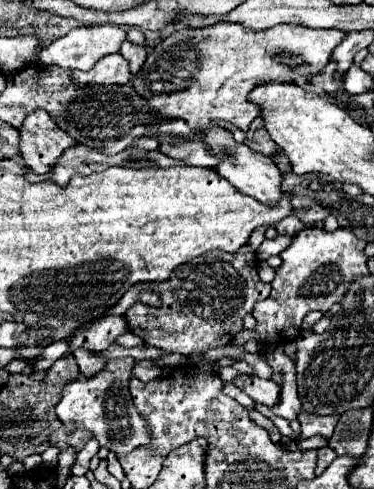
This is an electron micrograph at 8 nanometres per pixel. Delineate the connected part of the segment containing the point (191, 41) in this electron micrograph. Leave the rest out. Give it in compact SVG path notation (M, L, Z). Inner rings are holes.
M220 23L206 29L182 29L166 37L162 43L158 43L146 57L142 69L132 75L132 87L134 91L146 99L146 109L156 119L182 119L186 121L196 133L204 133L212 127L222 127L232 133L232 137L242 143L246 139L248 125L260 115L260 107L254 103L248 103L248 93L266 81L298 81L306 83L312 75L320 73L322 67L328 65L332 49L344 39L342 31L336 29L310 29L302 25L276 25L272 29L252 31L244 29L236 23ZM278 55L292 55L302 57L304 65L290 69L280 63Z

